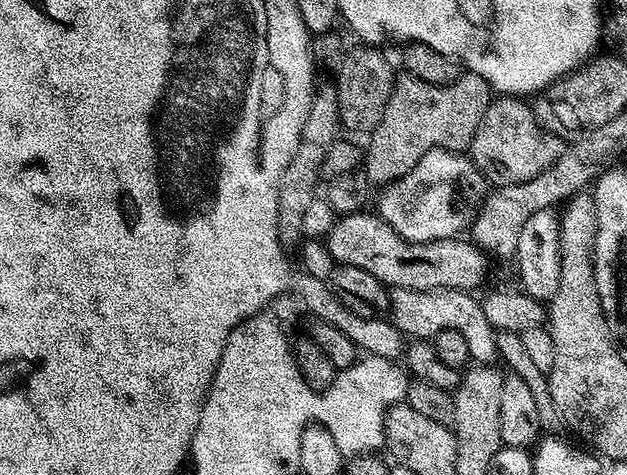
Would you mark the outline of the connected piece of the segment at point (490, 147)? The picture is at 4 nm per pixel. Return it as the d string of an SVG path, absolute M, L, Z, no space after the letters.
M499 94L492 99L489 110L485 110L485 118L481 118L481 126L477 126L473 134L469 155L484 181L492 180L492 185L502 186L535 178L541 170L549 170L567 146L564 137L539 125L532 105L526 99Z

